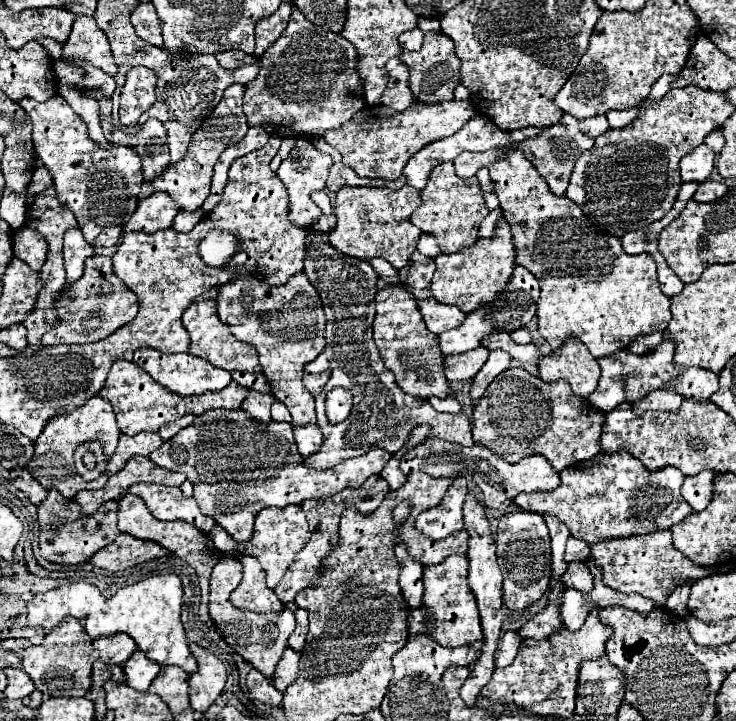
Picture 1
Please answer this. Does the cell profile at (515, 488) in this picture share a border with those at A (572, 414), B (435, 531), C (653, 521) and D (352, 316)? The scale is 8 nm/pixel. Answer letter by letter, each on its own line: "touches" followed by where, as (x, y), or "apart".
A: touches (519, 460)
B: touches (461, 475)
C: touches (536, 491)
D: touches (450, 442)

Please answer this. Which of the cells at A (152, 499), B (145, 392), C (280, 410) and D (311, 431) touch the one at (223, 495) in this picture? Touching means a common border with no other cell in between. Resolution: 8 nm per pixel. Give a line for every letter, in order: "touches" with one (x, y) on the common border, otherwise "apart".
A: touches (201, 512)
B: touches (217, 408)
C: touches (281, 421)
D: touches (295, 442)

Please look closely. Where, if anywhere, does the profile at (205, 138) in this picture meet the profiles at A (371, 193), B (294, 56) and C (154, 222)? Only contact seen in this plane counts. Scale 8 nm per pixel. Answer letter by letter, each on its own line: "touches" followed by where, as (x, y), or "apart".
A: apart
B: touches (243, 108)
C: touches (171, 197)

